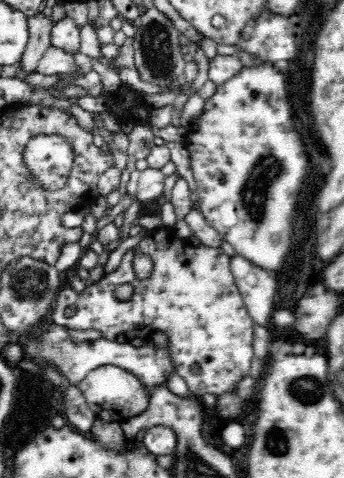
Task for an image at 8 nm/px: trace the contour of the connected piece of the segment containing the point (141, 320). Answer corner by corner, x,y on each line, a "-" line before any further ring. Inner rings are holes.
164,226
157,231
149,231
145,238
138,242
136,248
126,251
121,265
111,273
105,274
99,282
86,287
81,295
75,294
70,288
69,277
64,283
54,307
51,322
70,329
94,328
100,330
102,337
112,342
130,343
133,338
149,338
157,331
163,331
169,339
169,346
173,352
176,372
186,379
191,394
201,397
203,394
216,394
215,408
220,418
234,422
242,413
244,400
239,398
233,387
237,381
249,374
253,359
252,350
252,320
241,295
232,271
228,266
228,255
221,247
210,248
203,244
195,247
187,240
178,238
170,227
-
144,255
152,261
152,270
146,278
138,278
134,259
-
129,283
134,287
133,297
129,301
119,301
114,296
118,285
-
74,308
74,314
68,316
66,310
-
199,363
201,371
192,373
190,366

